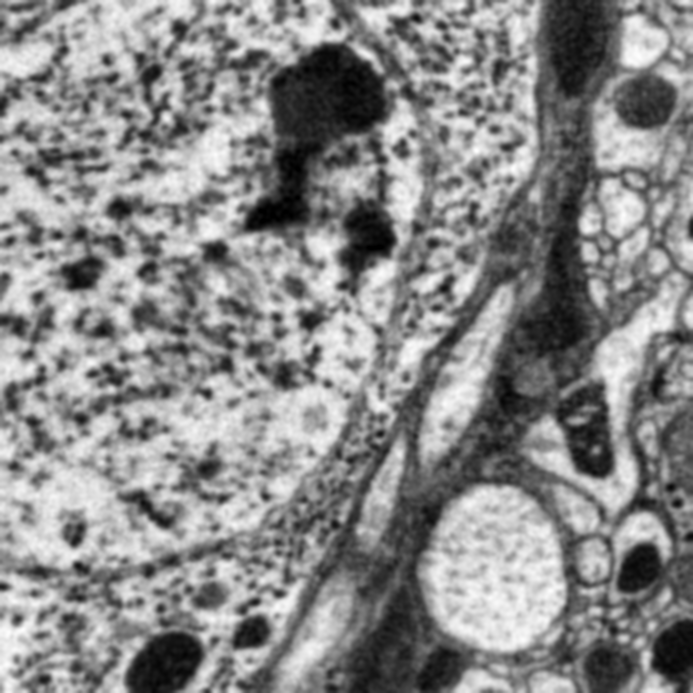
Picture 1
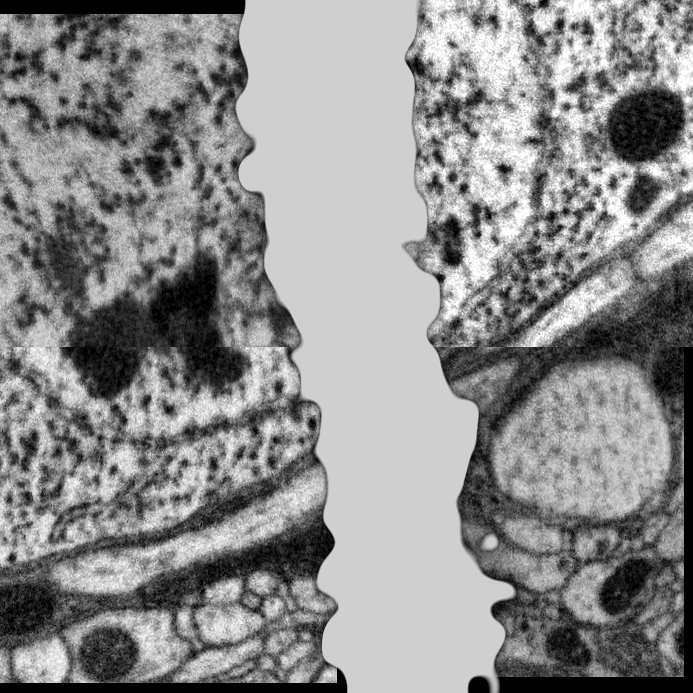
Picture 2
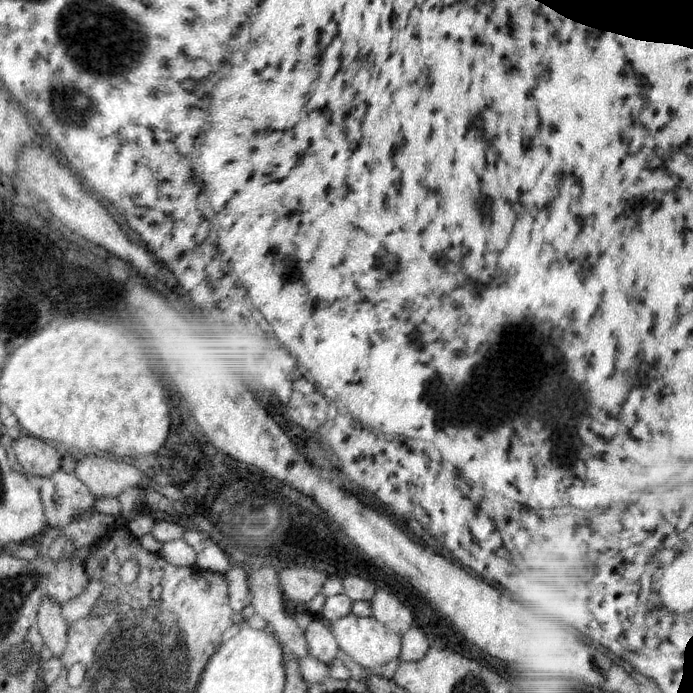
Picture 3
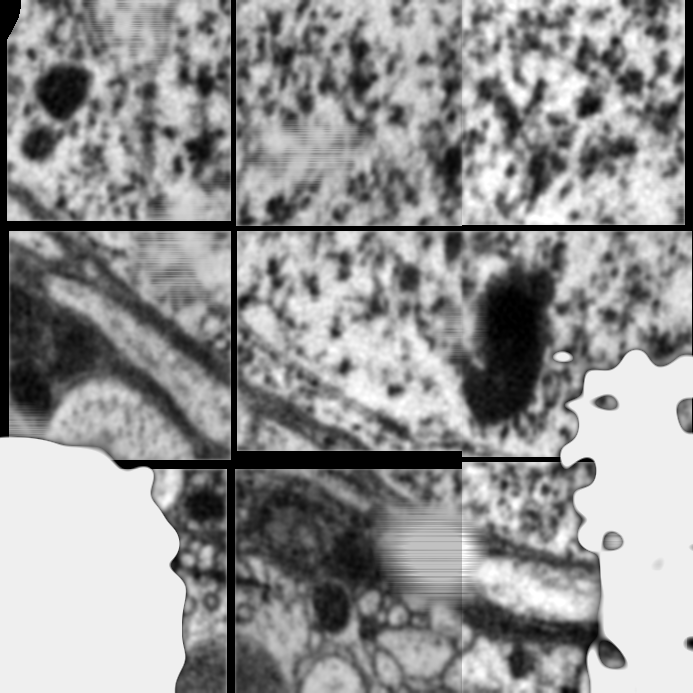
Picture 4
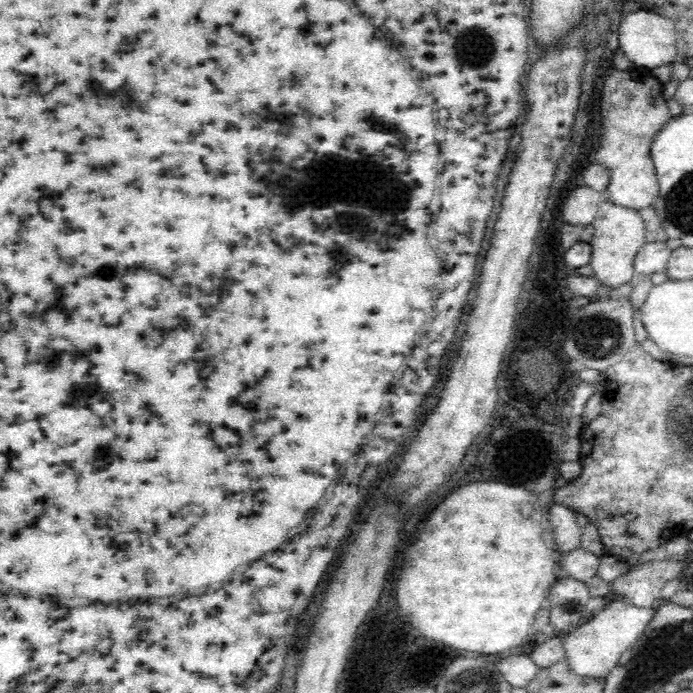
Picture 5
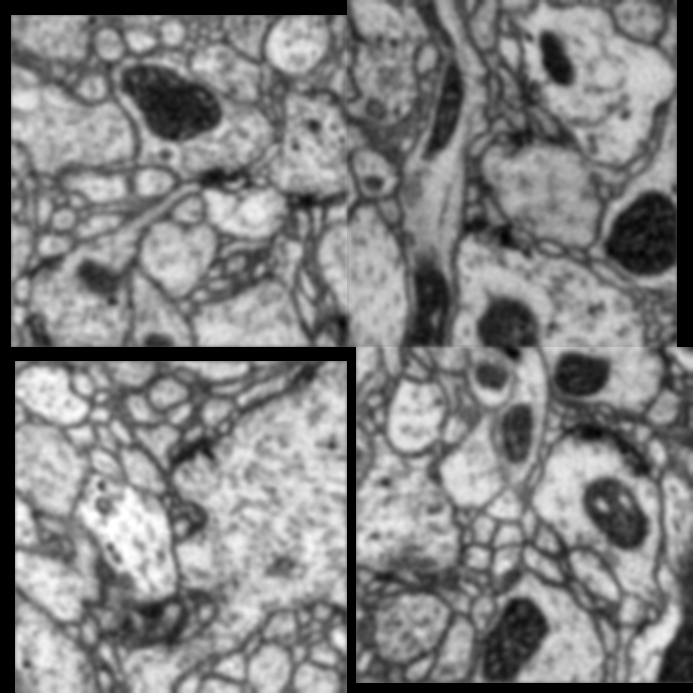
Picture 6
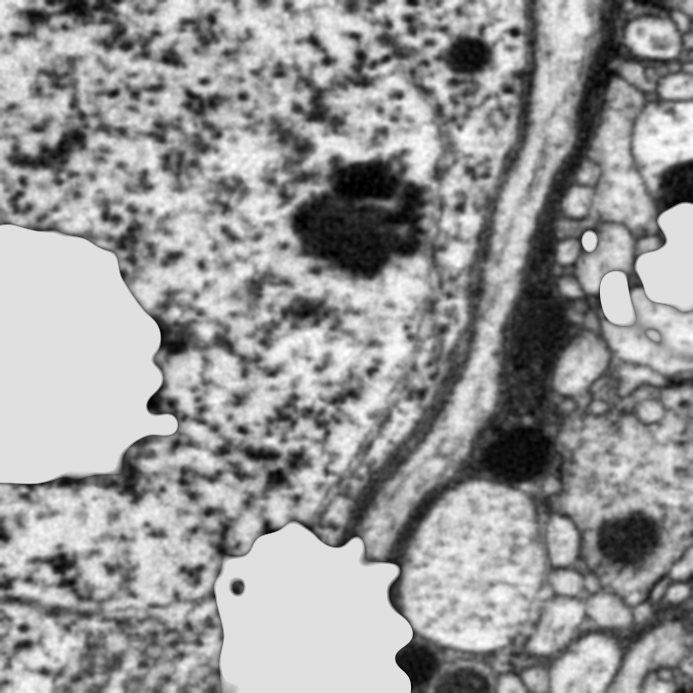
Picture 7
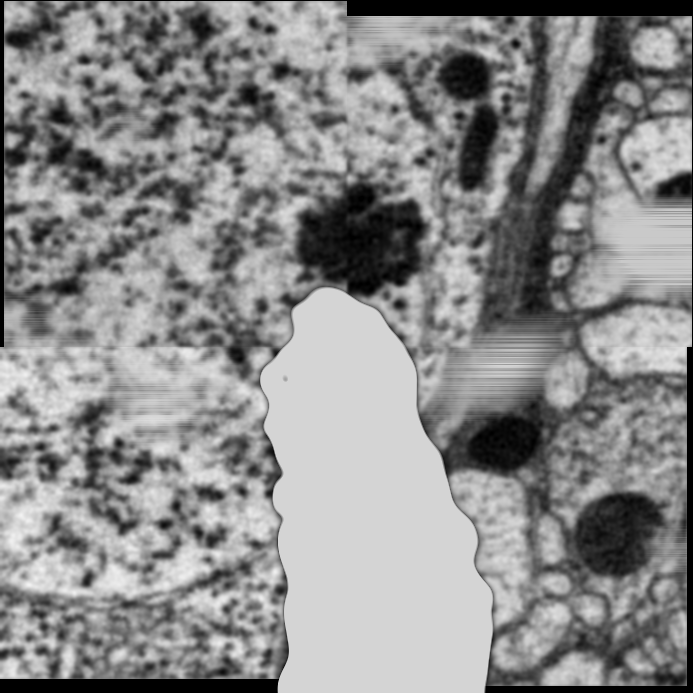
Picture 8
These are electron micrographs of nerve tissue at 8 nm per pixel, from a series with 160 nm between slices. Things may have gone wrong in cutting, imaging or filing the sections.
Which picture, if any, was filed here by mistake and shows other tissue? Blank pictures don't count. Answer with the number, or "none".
6

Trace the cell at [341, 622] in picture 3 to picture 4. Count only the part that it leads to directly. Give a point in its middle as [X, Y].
[421, 653]

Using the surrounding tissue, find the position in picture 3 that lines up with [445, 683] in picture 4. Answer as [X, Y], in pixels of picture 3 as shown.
[382, 671]

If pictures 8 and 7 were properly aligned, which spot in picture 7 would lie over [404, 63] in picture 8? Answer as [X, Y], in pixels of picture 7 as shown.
[406, 48]

